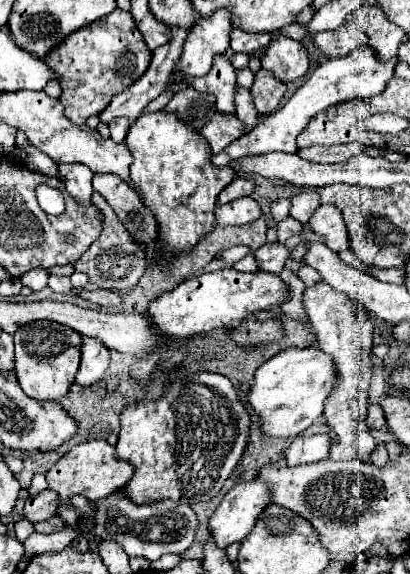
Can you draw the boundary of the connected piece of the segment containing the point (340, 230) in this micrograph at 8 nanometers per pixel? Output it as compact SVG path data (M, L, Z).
M320 206L312 218L308 220L310 230L316 232L318 236L324 236L326 246L334 252L350 250L350 236L346 234L346 224L342 218L342 212L334 206Z

